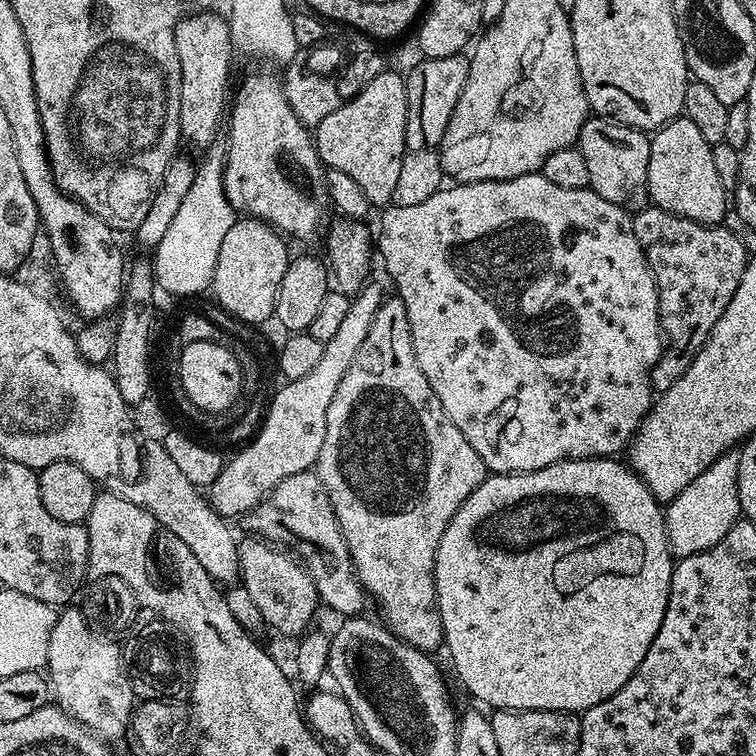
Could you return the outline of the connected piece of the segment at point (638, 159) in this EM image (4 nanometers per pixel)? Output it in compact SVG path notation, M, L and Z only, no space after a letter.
M590 118L582 126L578 147L590 173L588 187L606 202L635 214L649 203L650 136L647 131L617 124L615 120Z

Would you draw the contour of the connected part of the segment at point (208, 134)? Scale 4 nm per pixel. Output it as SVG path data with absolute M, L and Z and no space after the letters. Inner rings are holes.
M200 12L186 18L181 17L175 26L175 50L178 51L179 66L182 69L182 82L179 90L179 124L180 135L183 141L188 140L196 148L209 149L215 141L217 126L223 121L228 97L228 76L232 64L232 42L231 25L224 19L212 12Z

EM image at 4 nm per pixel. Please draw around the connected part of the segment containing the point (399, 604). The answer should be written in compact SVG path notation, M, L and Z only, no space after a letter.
M399 298L385 299L381 304L378 314L374 316L374 322L370 322L370 334L366 334L366 342L362 342L362 347L359 348L358 354L354 354L354 362L350 362L350 366L346 370L346 374L342 378L342 382L338 382L338 390L334 390L334 399L330 402L330 410L326 410L326 438L322 438L322 450L318 450L318 458L314 465L316 477L322 482L322 486L328 491L330 498L330 506L336 515L338 526L342 530L342 538L346 542L348 552L352 555L352 565L356 571L356 576L360 580L360 585L368 593L371 603L377 604L380 607L380 612L383 623L386 625L389 632L393 632L399 640L404 640L410 646L414 646L420 652L429 654L435 653L435 648L438 649L444 643L444 631L442 630L442 618L440 611L436 605L436 583L434 582L434 562L438 554L438 542L442 540L442 534L446 530L446 526L450 522L450 518L454 518L454 514L462 506L462 502L466 502L466 498L470 498L472 491L483 482L486 475L486 469L482 458L478 454L478 450L474 450L474 446L470 446L470 442L466 442L466 438L462 438L462 430L458 430L458 426L454 426L454 422L450 422L450 418L446 418L446 410L442 410L442 402L438 402L438 394L434 394L434 390L430 390L430 382L426 382L426 374L422 374L422 370L418 370L418 358L414 358L414 342L410 338L410 322L406 318L406 306Z

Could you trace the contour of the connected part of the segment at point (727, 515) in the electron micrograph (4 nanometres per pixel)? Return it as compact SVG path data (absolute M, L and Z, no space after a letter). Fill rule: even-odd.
M739 451L722 453L710 466L706 466L706 470L702 470L702 474L698 474L698 478L694 478L694 482L690 482L690 486L686 486L686 490L682 490L682 494L667 501L664 529L668 549L672 551L673 557L679 558L710 550L710 546L722 542L730 526L734 526L737 520L741 519L738 498L739 461Z

